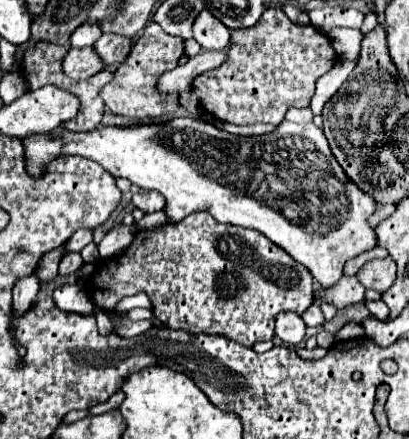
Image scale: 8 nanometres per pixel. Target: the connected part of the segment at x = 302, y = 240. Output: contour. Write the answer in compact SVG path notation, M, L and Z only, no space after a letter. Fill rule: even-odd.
M173 117L167 123L147 123L147 125L129 125L129 127L97 127L93 131L85 131L85 133L75 133L75 131L65 129L65 127L59 127L55 131L51 131L51 133L33 134L25 137L25 139L21 139L21 143L23 143L23 149L25 149L25 169L27 169L27 173L33 179L41 179L45 175L45 165L51 163L55 157L79 155L79 157L85 157L85 159L93 159L105 171L109 171L113 177L125 177L133 185L137 185L141 189L155 189L155 191L159 191L165 197L165 209L163 211L167 215L167 221L181 221L181 219L185 219L185 215L195 213L195 211L209 211L219 223L241 225L241 227L249 227L249 229L255 229L255 231L267 235L275 245L279 245L281 249L285 249L295 261L299 261L301 265L305 265L311 271L313 279L323 289L333 287L339 281L339 277L343 277L343 265L345 265L347 259L353 259L359 253L365 253L365 251L369 251L369 249L373 249L377 245L377 235L375 235L375 231L367 223L367 219L377 209L375 199L371 199L371 195L367 195L365 191L361 191L359 187L355 187L355 183L351 183L351 179L347 179L347 175L345 175L345 181L341 181L339 177L335 177L335 173L345 173L345 171L339 167L337 159L333 157L323 129L317 127L315 123L287 123L287 121L283 121L273 133L259 135L259 137L237 137L237 135L231 135L227 131L221 131L221 129L213 127L211 123L207 123L207 121L199 119L199 117L197 119L193 119L193 117Z

